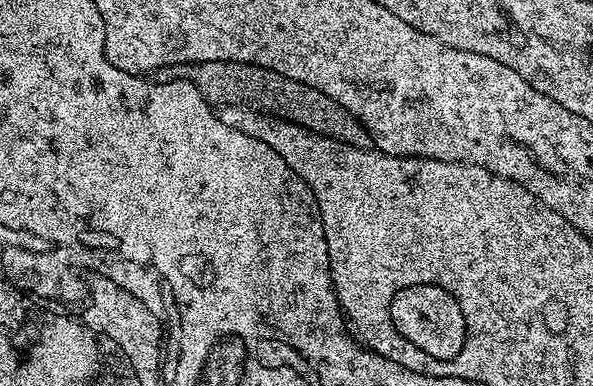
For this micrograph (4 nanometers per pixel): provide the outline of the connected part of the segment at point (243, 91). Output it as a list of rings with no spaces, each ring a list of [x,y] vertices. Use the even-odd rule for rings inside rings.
[[[211,61],[210,63],[198,63],[193,65],[171,65],[159,70],[159,80],[161,81],[189,81],[198,87],[202,99],[206,99],[209,105],[219,107],[222,105],[233,105],[234,107],[250,107],[259,113],[269,113],[278,119],[286,119],[290,123],[298,123],[298,127],[306,127],[306,131],[314,131],[318,135],[326,135],[326,139],[334,139],[338,143],[346,143],[350,147],[359,149],[371,149],[374,142],[372,137],[362,127],[362,123],[342,103],[334,103],[330,95],[322,95],[322,91],[314,91],[314,87],[306,87],[306,83],[298,83],[294,79],[286,79],[286,75],[278,75],[278,71],[258,67],[250,63],[238,63],[237,61]]]

